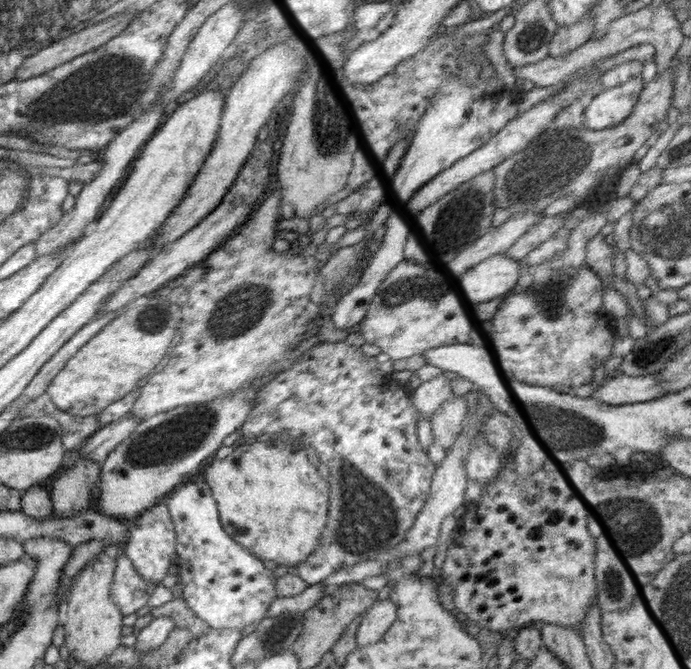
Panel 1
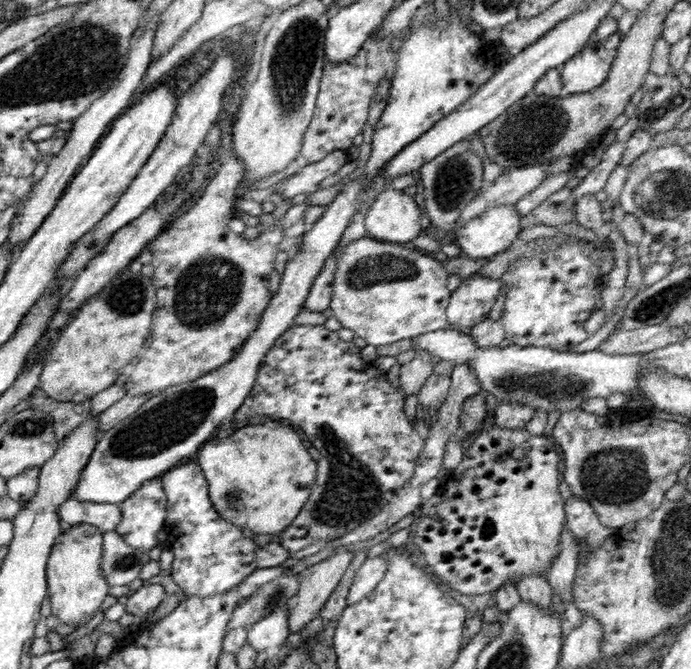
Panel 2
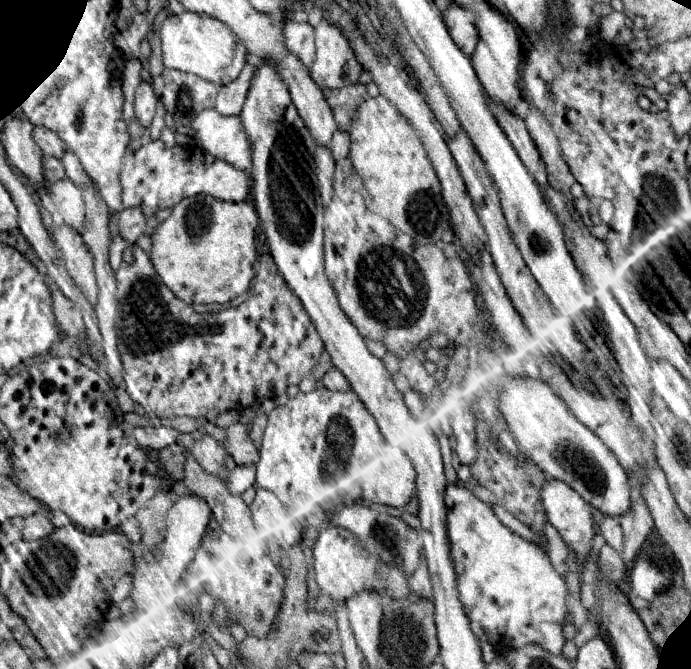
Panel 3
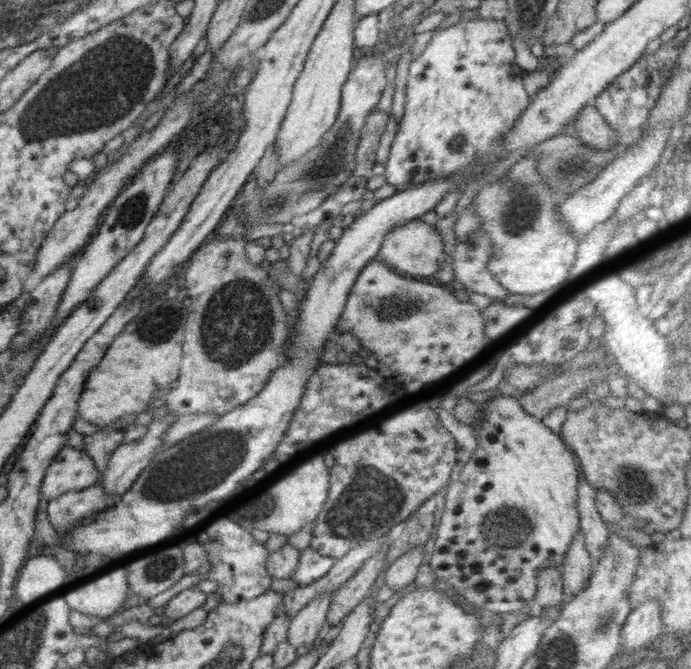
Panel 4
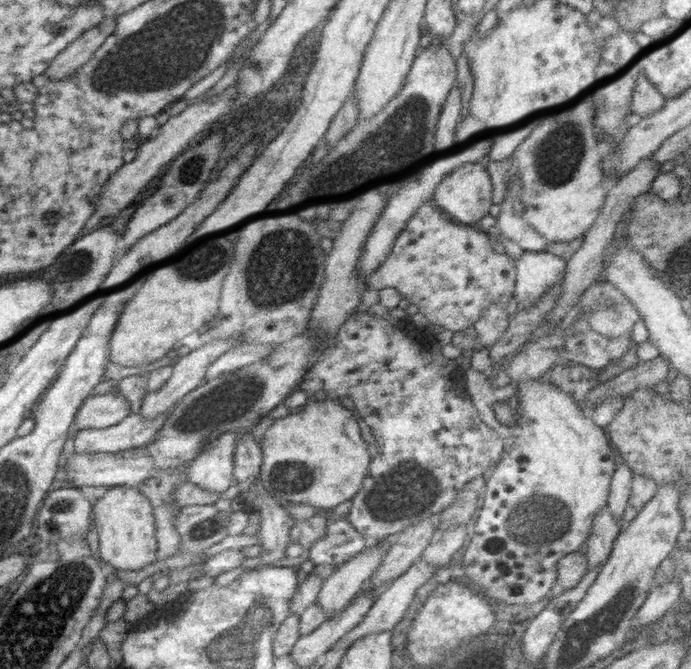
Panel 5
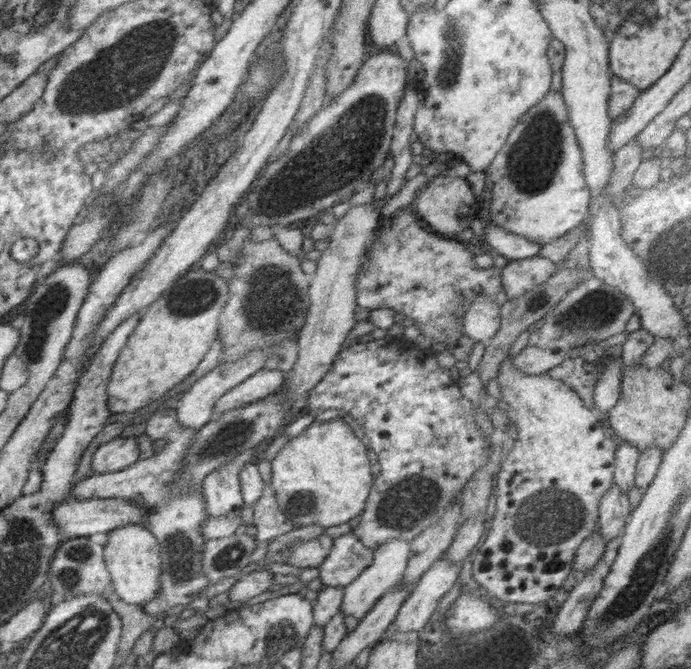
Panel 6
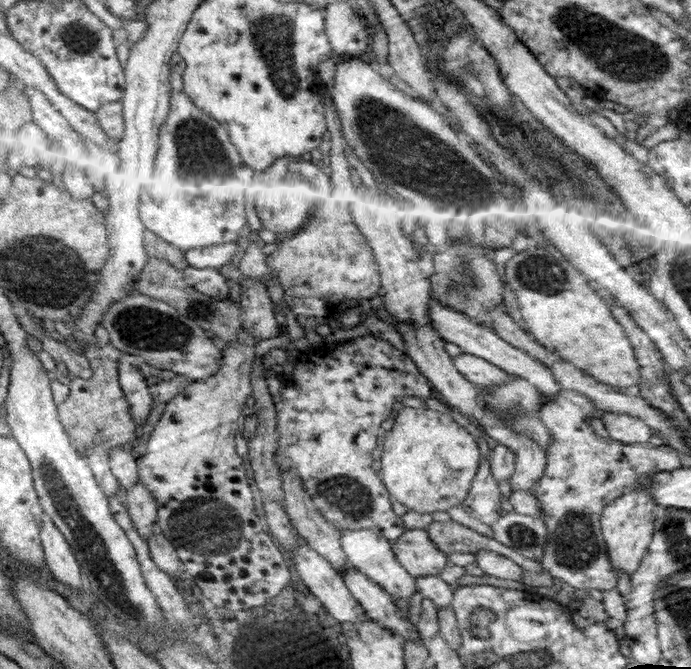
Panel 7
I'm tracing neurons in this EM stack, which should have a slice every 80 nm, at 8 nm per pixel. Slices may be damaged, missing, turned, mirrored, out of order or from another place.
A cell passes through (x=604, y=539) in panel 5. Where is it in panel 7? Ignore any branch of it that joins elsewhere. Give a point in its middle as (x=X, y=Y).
(x=139, y=504)

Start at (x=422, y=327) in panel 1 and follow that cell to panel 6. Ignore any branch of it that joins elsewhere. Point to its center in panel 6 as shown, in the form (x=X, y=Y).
(x=414, y=272)

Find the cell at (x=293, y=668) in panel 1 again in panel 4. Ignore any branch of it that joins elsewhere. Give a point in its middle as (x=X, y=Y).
(x=302, y=631)

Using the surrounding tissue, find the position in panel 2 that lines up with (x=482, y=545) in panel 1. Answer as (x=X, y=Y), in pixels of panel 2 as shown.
(x=460, y=510)

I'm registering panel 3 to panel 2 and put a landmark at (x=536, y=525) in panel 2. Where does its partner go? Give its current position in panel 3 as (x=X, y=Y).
(x=38, y=479)

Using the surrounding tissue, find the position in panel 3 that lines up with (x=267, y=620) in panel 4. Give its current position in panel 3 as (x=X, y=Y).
(x=97, y=179)

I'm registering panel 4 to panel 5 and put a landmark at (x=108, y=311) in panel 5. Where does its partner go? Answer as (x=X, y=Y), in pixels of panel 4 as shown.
(x=76, y=374)

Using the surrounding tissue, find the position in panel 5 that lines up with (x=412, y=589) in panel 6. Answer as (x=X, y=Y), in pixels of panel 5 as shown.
(x=396, y=579)

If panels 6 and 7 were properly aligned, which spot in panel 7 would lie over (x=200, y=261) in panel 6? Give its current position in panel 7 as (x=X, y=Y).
(x=533, y=241)

